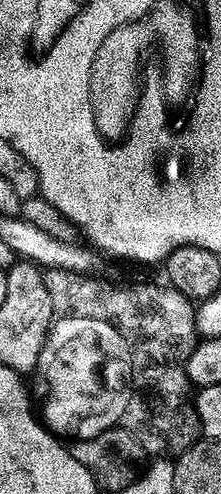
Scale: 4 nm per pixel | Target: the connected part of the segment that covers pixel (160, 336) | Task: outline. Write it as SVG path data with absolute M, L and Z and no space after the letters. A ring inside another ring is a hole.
M49 268L44 276L54 312L50 333L40 351L36 370L37 376L42 376L46 384L46 402L42 405L42 413L40 409L40 417L46 428L59 438L70 437L80 441L115 427L126 429L142 444L147 454L154 453L150 455L182 453L194 440L199 440L198 414L194 412L190 376L186 374L186 361L200 337L195 302L166 283L113 285L95 275ZM102 375L118 375L118 379L112 379L108 407L102 407ZM124 403L126 409L114 417L114 407L124 407Z

